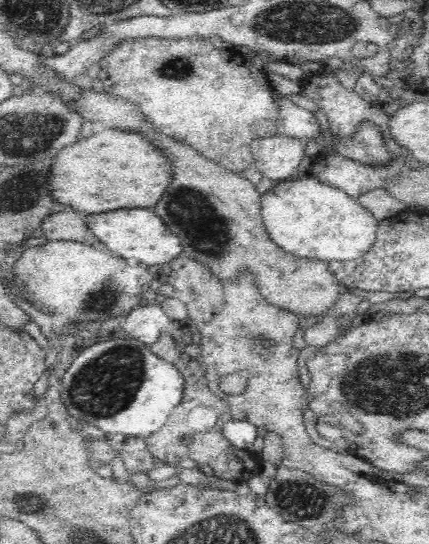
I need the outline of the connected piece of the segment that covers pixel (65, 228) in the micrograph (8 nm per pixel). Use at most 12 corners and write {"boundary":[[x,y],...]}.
{"boundary":[[73,210],[47,215],[42,223],[49,240],[77,240],[108,247]]}

